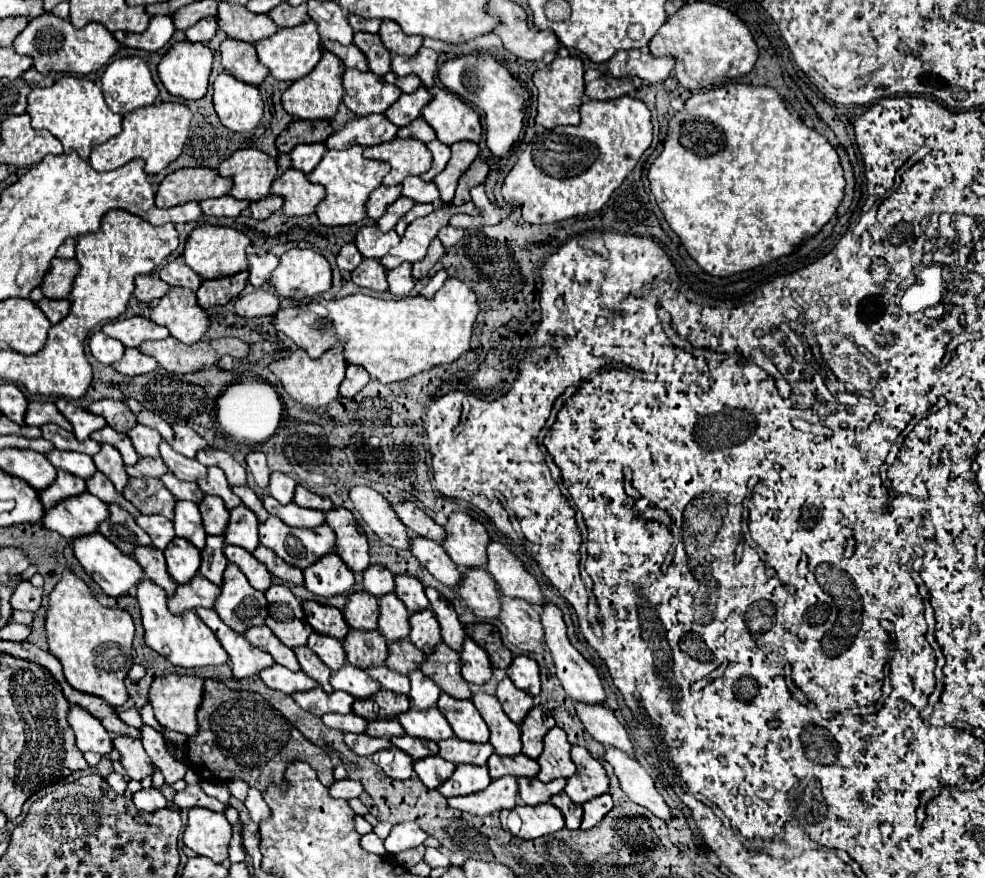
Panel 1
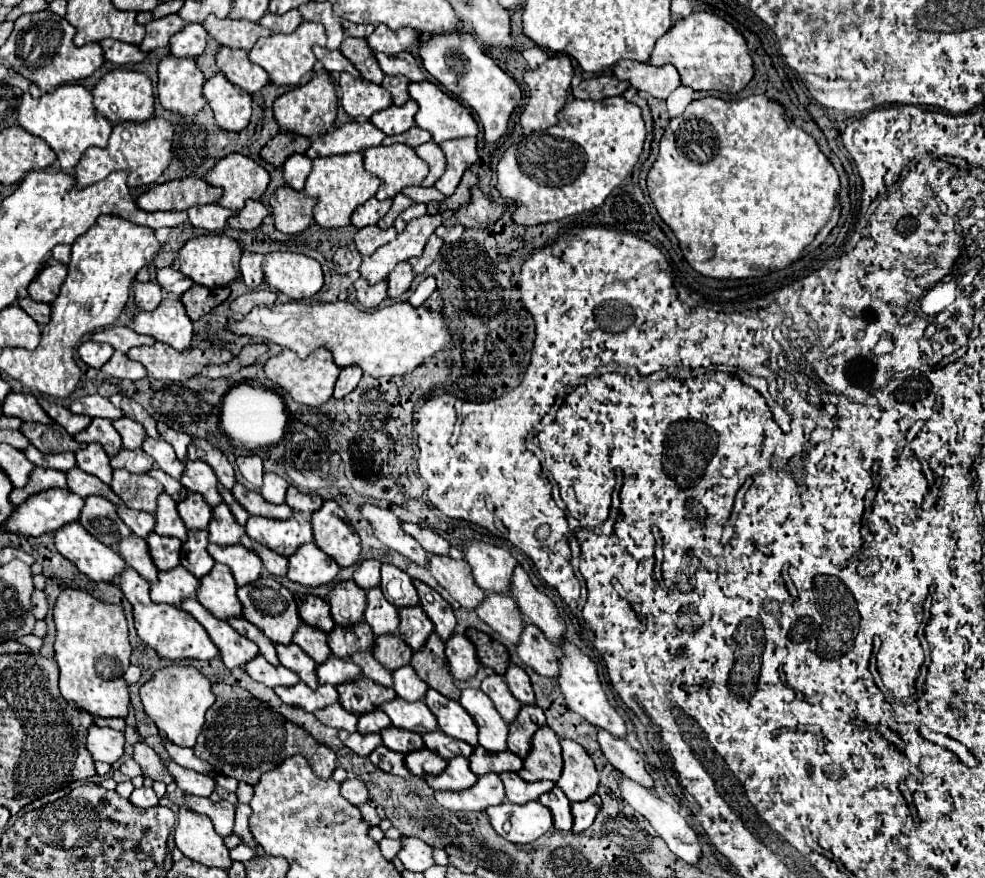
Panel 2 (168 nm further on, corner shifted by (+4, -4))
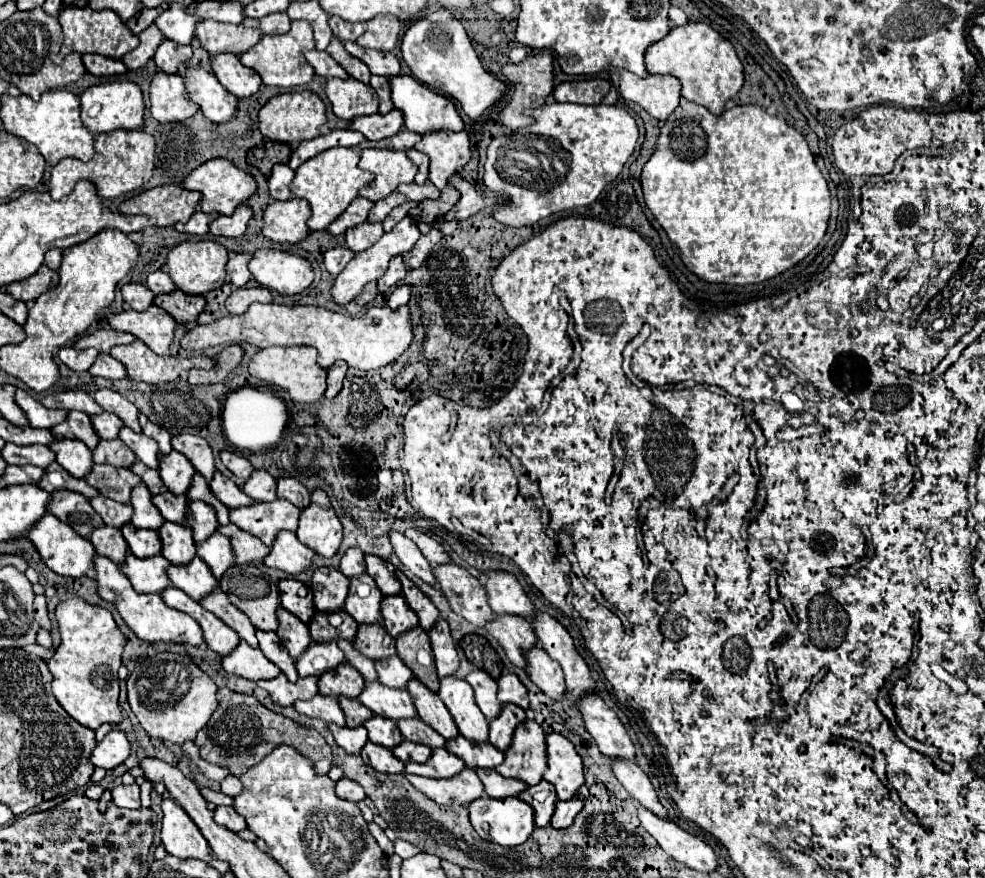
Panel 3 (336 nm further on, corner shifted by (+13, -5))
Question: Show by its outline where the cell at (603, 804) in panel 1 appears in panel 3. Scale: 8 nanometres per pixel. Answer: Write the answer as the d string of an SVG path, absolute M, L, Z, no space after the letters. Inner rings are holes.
M576 795L574 799L570 799L570 801L560 801L560 803L556 805L554 815L552 815L552 825L554 825L556 829L566 829L566 827L570 827L570 825L574 823L576 815L582 811L582 805L584 805L584 801L582 801L578 795Z

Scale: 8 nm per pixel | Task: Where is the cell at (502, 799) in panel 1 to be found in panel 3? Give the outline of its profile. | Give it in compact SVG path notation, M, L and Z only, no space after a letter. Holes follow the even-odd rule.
M464 769L454 779L426 779L426 777L418 777L418 775L414 777L408 773L406 777L418 791L422 791L426 797L430 797L438 805L468 807L472 801L484 795L482 781L474 769Z

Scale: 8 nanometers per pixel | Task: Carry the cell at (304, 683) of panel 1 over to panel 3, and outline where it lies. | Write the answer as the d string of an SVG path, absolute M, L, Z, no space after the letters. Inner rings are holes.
M240 641L234 653L222 657L222 665L228 673L246 677L250 681L274 679L280 675L278 667L274 667L274 663L268 661L260 649L252 649L246 641Z

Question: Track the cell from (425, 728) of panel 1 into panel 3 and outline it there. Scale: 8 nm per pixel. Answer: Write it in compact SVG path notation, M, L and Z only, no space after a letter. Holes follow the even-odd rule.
M370 683L358 697L364 707L368 707L374 715L386 717L392 721L402 719L414 719L418 713L414 711L414 703L410 699L410 693L406 689L396 691L382 683Z

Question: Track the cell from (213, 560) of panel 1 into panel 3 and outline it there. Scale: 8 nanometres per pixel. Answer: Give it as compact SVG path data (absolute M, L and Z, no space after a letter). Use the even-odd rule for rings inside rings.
M164 523L158 535L162 539L162 555L172 565L188 565L196 557L196 543L188 525Z

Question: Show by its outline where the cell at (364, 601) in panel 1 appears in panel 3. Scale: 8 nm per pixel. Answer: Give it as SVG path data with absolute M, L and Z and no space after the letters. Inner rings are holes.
M318 569L310 587L314 593L314 605L320 613L338 613L344 609L350 579L336 569Z

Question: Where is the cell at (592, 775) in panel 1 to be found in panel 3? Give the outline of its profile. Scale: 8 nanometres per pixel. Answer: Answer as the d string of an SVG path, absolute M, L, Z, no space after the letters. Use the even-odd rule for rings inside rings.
M550 733L546 737L546 753L548 771L544 773L544 779L554 785L558 799L572 799L574 793L584 785L584 769L580 755L576 753L574 745L558 733Z

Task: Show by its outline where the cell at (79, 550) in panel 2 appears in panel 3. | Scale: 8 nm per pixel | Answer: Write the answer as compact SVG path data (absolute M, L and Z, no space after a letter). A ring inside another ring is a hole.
M44 515L28 531L28 537L36 545L36 549L40 551L46 565L58 575L68 575L68 577L76 579L76 577L84 577L90 569L94 569L94 557L96 557L94 545L86 537L80 537L78 533L74 533L66 523L58 521L54 515Z

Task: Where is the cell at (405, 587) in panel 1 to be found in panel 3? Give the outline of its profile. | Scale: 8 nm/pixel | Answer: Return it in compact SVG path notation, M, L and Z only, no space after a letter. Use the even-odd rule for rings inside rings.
M366 555L366 573L376 581L378 589L384 597L398 595L402 591L402 585L396 577L396 569L390 561L384 561L374 555Z

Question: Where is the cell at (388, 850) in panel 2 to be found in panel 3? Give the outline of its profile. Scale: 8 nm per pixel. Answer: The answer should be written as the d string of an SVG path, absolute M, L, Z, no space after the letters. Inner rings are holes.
M396 839L396 841L394 841L394 853L400 855L402 859L408 859L410 855L420 853L420 849L414 847L414 845L410 845L410 843L406 843L406 841L402 841L402 839Z

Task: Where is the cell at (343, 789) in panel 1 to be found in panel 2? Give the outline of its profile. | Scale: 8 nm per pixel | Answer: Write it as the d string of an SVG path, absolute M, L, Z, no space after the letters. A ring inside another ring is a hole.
M349 778L349 780L345 780L345 782L341 784L341 796L343 796L345 800L349 800L351 804L359 806L359 804L367 802L369 792L367 792L367 786L365 786L363 780L359 780L359 778Z

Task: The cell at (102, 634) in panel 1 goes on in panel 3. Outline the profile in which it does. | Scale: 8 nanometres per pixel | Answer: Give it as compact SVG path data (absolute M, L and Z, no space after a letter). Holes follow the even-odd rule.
M70 597L56 607L60 645L56 647L48 669L54 675L52 693L62 709L84 727L98 729L102 723L118 725L122 713L118 707L118 669L126 639L108 609L86 603L82 597Z

